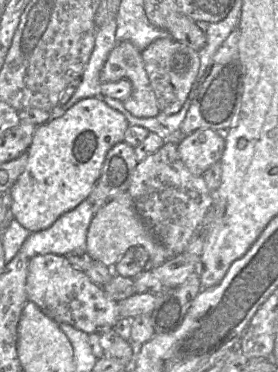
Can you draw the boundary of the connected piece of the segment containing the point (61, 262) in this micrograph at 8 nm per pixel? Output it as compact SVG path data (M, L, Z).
M44 254L29 258L25 290L28 301L33 302L48 318L57 324L67 323L87 334L108 331L120 319L118 302L107 297L102 286L93 283L83 271L72 267L65 256Z

